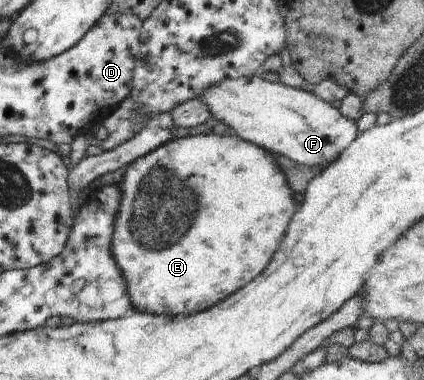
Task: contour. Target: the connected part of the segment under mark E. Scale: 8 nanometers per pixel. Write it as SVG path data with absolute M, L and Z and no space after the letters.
M200 134L167 141L154 151L130 163L119 186L122 191L120 207L118 215L116 215L110 247L114 251L117 266L125 277L128 295L130 295L134 309L156 315L174 317L174 315L192 315L198 311L210 309L214 304L226 299L230 293L233 294L246 283L250 283L270 263L274 251L280 247L280 243L284 239L284 233L286 233L288 223L294 213L294 201L292 201L294 191L288 185L284 173L276 163L275 154L254 143L244 141L237 135Z

